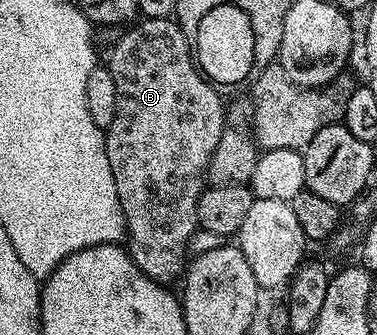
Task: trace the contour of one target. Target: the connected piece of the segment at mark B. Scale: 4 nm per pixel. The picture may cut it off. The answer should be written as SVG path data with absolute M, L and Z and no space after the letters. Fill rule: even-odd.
M174 17L143 18L120 34L123 35L116 40L109 61L117 84L117 116L113 116L113 124L105 131L105 137L109 168L113 168L113 184L117 184L117 196L127 225L125 249L145 276L154 282L171 284L184 273L191 237L199 229L197 200L205 189L209 160L223 138L225 102L219 99L220 91L195 65L185 32Z

